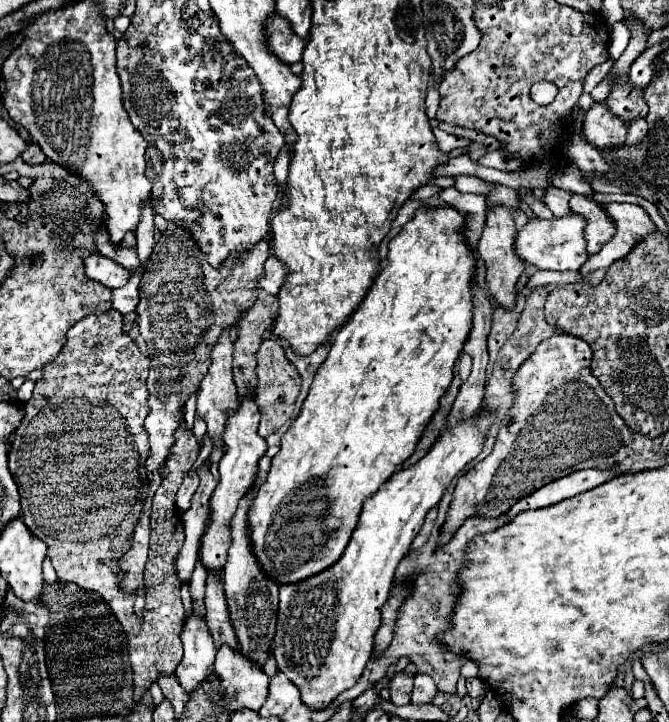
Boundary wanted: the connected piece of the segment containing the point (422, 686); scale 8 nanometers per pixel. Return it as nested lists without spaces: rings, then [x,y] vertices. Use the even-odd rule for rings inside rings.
[[[415,674],[415,690],[413,690],[411,702],[413,704],[431,704],[435,694],[437,694],[437,688],[433,680],[425,674]]]

